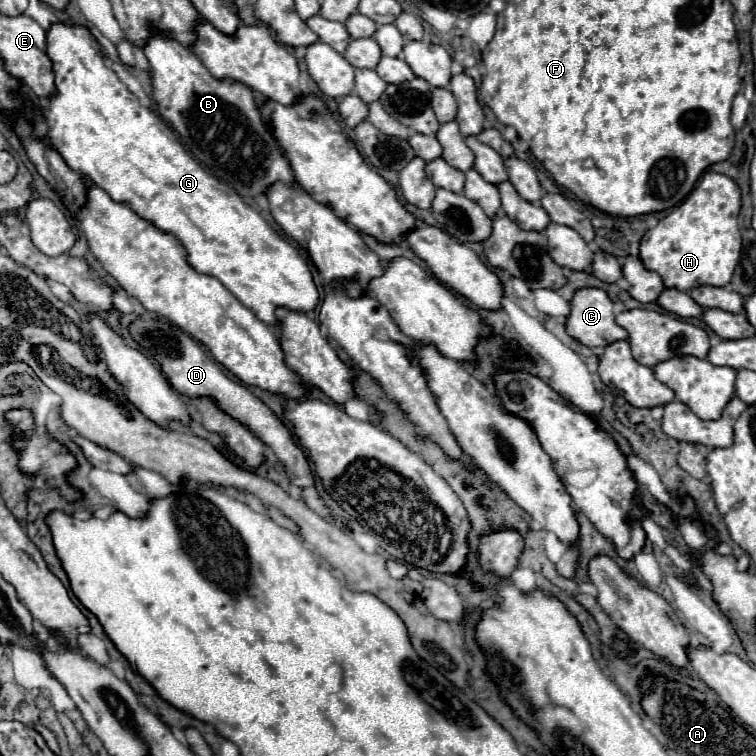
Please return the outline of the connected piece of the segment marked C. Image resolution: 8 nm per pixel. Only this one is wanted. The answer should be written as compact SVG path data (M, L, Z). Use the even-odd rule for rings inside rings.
M579 288L573 294L571 314L567 316L567 334L589 348L627 338L627 330L615 322L613 302L601 288Z

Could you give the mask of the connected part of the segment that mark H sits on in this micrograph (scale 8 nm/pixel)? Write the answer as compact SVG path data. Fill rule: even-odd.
M705 172L687 200L645 232L641 240L645 268L657 272L665 288L679 288L683 292L699 284L727 286L741 256L739 210L741 190L737 182L717 172Z

